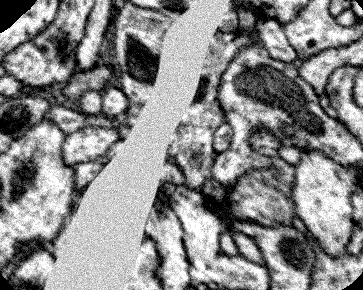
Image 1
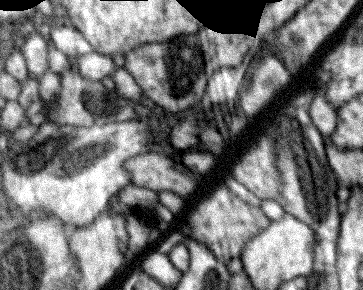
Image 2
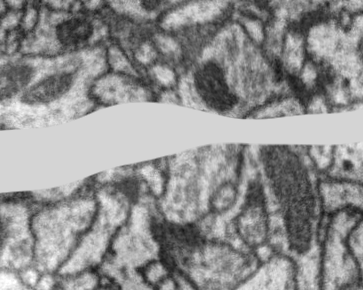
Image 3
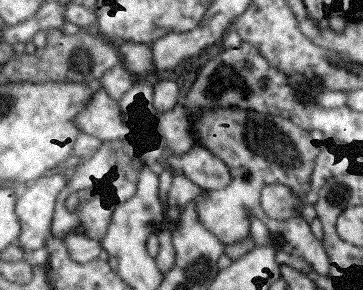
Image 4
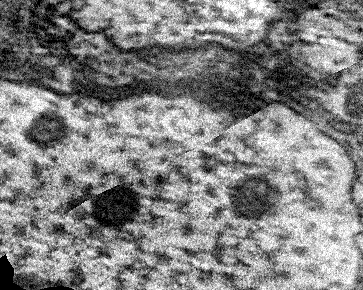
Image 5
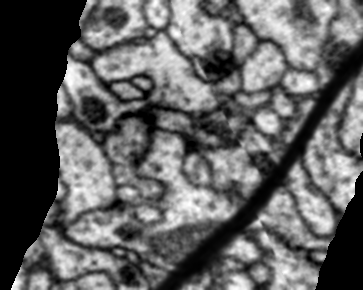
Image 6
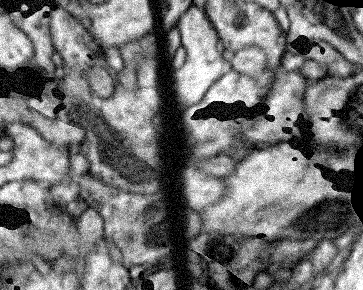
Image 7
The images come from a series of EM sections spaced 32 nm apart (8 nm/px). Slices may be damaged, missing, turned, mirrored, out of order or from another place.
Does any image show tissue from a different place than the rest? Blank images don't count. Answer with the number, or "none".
5

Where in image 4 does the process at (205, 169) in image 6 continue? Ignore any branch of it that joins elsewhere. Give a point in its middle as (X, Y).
(201, 167)

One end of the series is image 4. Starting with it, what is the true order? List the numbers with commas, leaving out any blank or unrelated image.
4, 7, 6, 1, 3, 2

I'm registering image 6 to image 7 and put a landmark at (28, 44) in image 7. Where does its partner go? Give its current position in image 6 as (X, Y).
(97, 273)

